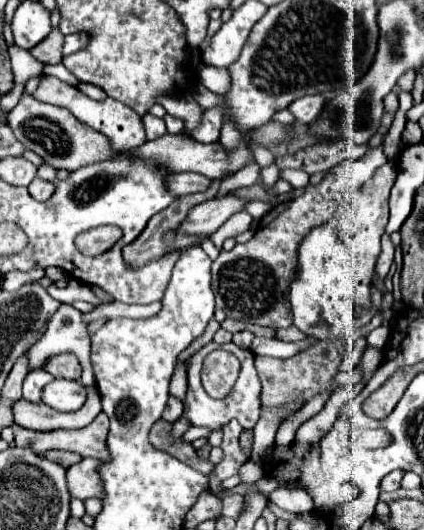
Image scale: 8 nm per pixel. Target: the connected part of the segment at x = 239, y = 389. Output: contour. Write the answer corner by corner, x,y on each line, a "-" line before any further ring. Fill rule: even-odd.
210,342
206,344
204,348
200,348
192,358
190,358
190,368
188,368
188,394
186,394
186,404
184,404
184,416
188,420
190,426
204,426
208,430
222,430
232,418
236,418
246,430
254,428
254,424
258,422
258,416
260,416
260,392
262,392
262,384
258,380
258,374
256,374
256,368
254,368
254,354
250,350
244,350
244,348
238,348
236,344
228,342
228,344
216,344
216,342
-
216,348
224,348
228,352
232,352
240,362
242,362
242,368
240,368
240,376
232,388
232,392
222,398
222,400
214,400
206,394
206,390
202,388
200,384
200,370
202,370
202,360
208,352
216,350

